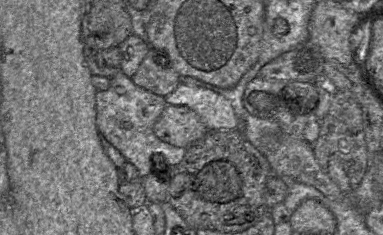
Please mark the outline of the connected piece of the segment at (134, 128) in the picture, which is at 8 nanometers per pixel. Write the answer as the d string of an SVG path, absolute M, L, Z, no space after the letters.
M121 70L110 79L110 87L96 91L96 125L99 133L133 164L144 177L151 173L152 164L159 162L164 169L177 165L184 157L186 148L175 147L160 140L153 127L164 108L165 97L149 92L135 85Z

